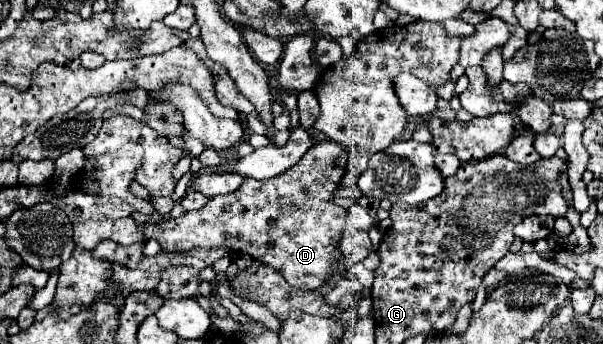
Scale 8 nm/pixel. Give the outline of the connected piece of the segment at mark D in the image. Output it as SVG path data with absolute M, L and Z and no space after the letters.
M325 141L305 153L301 163L285 175L269 181L245 179L239 191L217 195L203 209L185 211L177 219L165 217L161 223L141 229L147 239L157 239L163 251L185 253L193 247L227 247L231 253L249 253L277 269L289 285L313 291L339 265L333 245L345 231L347 211L333 203L333 193L345 175L345 167L345 149L339 143Z

